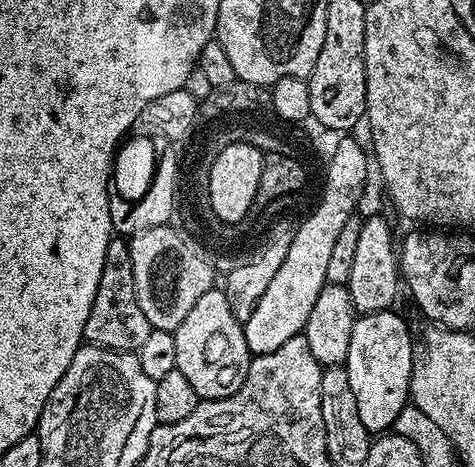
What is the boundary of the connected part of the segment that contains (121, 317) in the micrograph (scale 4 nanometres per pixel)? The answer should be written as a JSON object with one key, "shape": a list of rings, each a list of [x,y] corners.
{"shape":[[[114,237],[107,245],[107,257],[103,261],[103,273],[99,273],[99,289],[95,293],[95,301],[91,305],[91,313],[87,313],[84,342],[94,347],[106,347],[112,351],[136,353],[143,345],[143,341],[147,341],[147,333],[150,330],[147,317],[143,317],[143,309],[139,309],[137,290],[135,289],[135,269],[131,269],[129,244],[124,238]]]}

